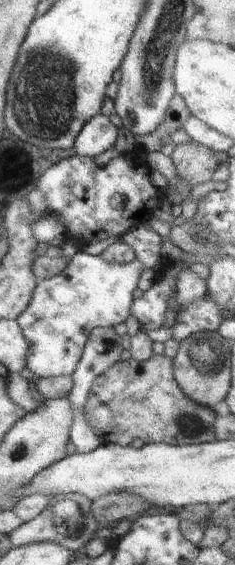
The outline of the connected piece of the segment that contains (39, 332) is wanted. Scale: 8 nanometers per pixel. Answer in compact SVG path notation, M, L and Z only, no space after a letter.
M83 251L71 252L69 255L68 265L58 274L51 278L46 278L45 280L40 280L37 282L32 299L28 304L28 307L16 318L18 325L20 326L21 332L26 338L26 343L28 346L26 354L26 367L34 374L38 375L40 378L55 378L58 376L71 376L74 370L78 367L79 361L83 356L83 351L85 348L85 343L91 334L91 331L96 326L106 326L109 328L116 327L118 323L126 321L129 313L131 312L131 305L134 300L132 297L132 292L137 287L138 280L141 276L142 270L145 268L141 261L134 259L125 264L111 264L110 262L104 261L102 256L91 256Z

